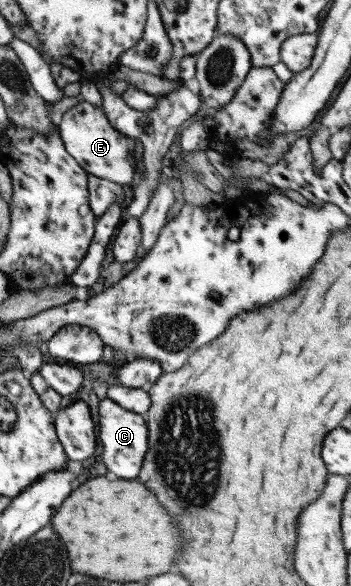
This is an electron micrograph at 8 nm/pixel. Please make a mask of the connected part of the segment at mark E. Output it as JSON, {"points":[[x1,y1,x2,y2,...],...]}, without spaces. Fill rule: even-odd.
{"points":[[82,101,62,114,56,128,65,151,74,158,88,176,106,179,127,188,136,182,137,172,136,161,132,155,132,138,128,138,112,127,101,107]]}

